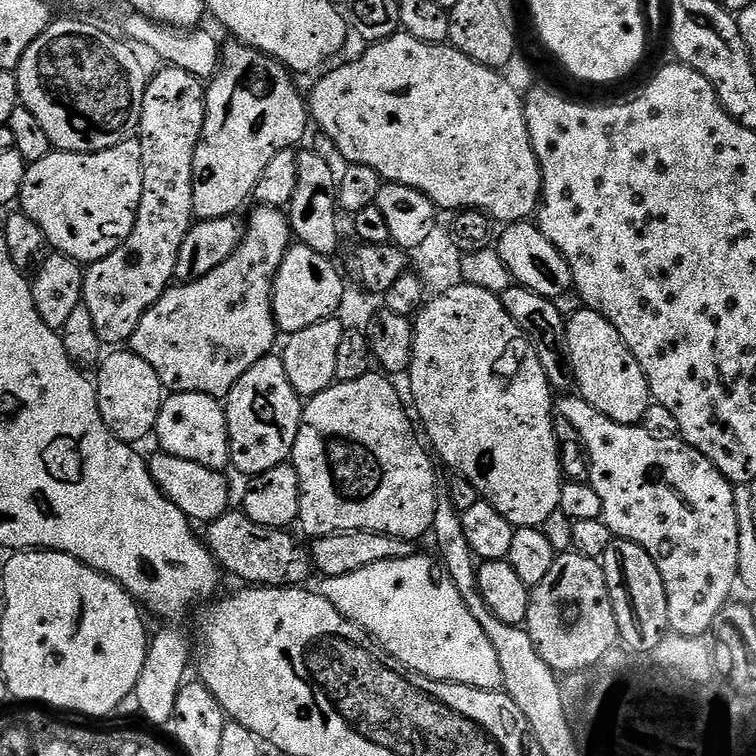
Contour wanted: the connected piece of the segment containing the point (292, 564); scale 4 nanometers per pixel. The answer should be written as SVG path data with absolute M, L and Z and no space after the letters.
M230 510L222 518L207 525L206 543L216 563L245 585L261 588L286 588L300 586L308 575L313 575L314 565L307 547L304 548L291 535L291 531L270 526L258 526L243 511Z

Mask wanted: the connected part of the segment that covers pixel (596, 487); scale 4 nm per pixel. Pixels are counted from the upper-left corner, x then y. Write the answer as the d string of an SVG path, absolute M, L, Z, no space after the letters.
M564 394L561 396L564 397L561 400L559 397L558 414L562 418L566 418L574 426L574 431L578 434L580 443L583 445L589 464L587 483L591 484L593 490L597 492L598 498L602 498L604 525L612 531L615 539L634 542L638 546L642 546L642 550L646 550L646 554L650 554L650 558L654 558L654 562L658 566L658 574L662 574L662 582L666 586L669 629L673 633L676 631L680 636L688 636L684 638L707 637L712 631L714 618L718 618L718 614L733 599L732 587L736 584L736 575L741 575L742 572L742 562L738 558L738 514L734 514L733 484L716 469L714 462L710 462L710 458L706 458L698 450L694 450L694 446L684 443L683 439L667 440L664 436L655 436L654 433L647 432L644 426L614 422L610 418L606 418L606 414L602 414L602 410L594 410L594 406L590 406L590 402L586 402L578 394Z

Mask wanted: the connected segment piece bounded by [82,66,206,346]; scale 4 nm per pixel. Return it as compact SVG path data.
M161 67L156 77L147 81L142 102L142 114L138 139L142 146L142 202L138 206L138 218L134 222L134 230L114 254L106 254L106 258L95 260L87 265L84 273L84 299L82 303L90 310L90 318L94 318L94 330L98 330L98 338L104 346L124 346L129 343L138 330L138 322L142 322L142 314L162 298L162 294L173 287L178 266L178 250L182 246L182 238L191 230L194 217L192 215L192 195L194 194L194 150L200 141L204 125L204 93L205 85L194 74L181 68Z

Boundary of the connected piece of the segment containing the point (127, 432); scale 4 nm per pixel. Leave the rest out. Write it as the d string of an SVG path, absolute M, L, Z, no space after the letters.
M112 350L109 352L112 353L109 356L107 353L98 365L100 373L94 376L98 410L102 414L102 422L106 422L106 426L117 438L126 444L136 446L139 445L139 440L144 440L147 436L149 439L155 433L158 414L166 399L166 390L158 378L158 374L154 374L154 369L147 362L142 362L142 358L138 358L138 354L134 354L130 350Z

